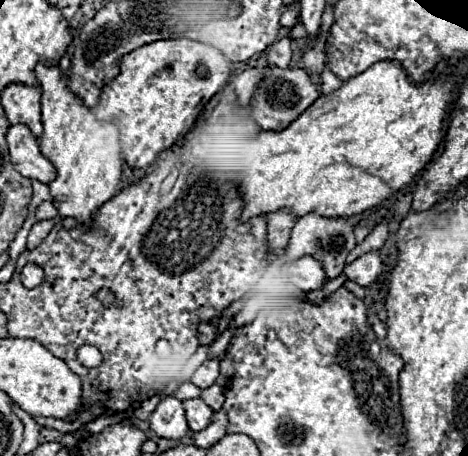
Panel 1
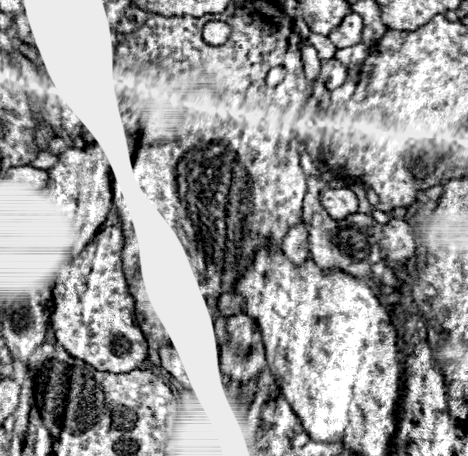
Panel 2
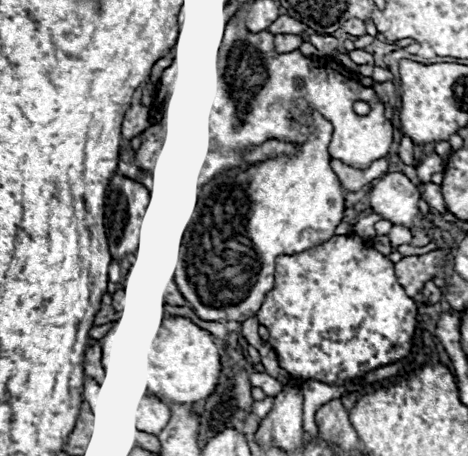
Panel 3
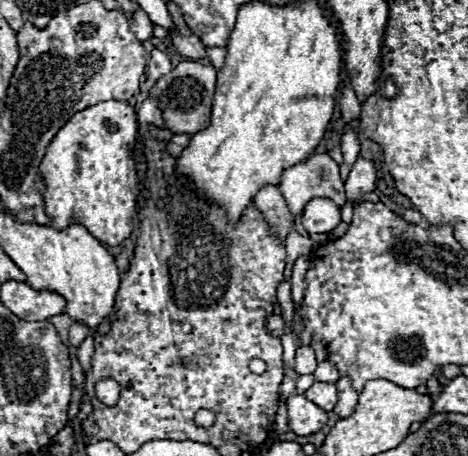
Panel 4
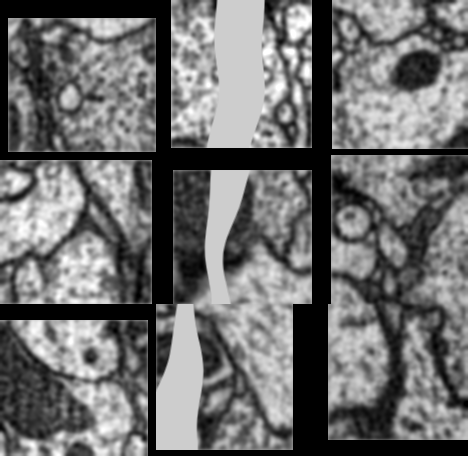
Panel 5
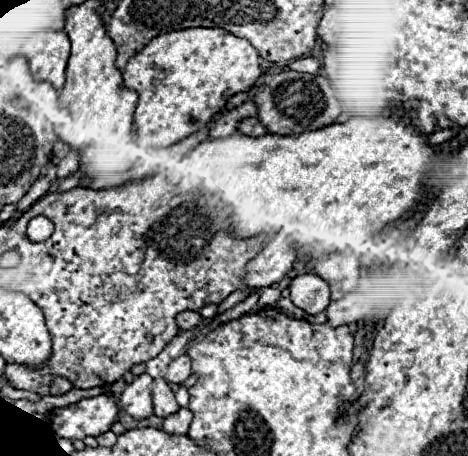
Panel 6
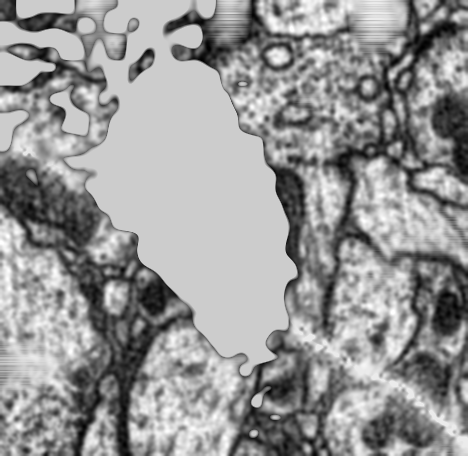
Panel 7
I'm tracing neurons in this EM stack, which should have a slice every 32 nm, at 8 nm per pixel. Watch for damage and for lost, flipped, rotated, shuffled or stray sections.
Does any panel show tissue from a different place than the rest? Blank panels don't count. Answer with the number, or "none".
3

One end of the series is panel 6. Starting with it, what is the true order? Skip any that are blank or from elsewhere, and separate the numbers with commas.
6, 5, 4, 1, 7, 2

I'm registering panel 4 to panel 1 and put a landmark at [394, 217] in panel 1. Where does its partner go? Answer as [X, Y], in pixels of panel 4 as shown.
[350, 118]

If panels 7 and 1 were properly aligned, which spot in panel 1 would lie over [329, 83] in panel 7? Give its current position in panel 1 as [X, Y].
[61, 304]

